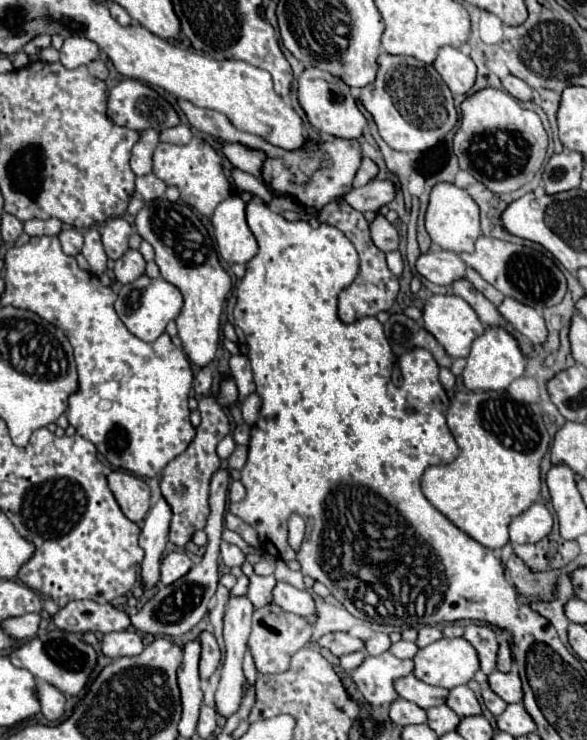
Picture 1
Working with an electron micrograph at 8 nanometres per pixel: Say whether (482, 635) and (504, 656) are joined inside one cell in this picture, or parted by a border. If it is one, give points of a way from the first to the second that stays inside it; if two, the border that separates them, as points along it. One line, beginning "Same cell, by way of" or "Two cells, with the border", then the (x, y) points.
Two cells, with the border (497, 670), (497, 656), (499, 649), (499, 643), (497, 642), (498, 633)

